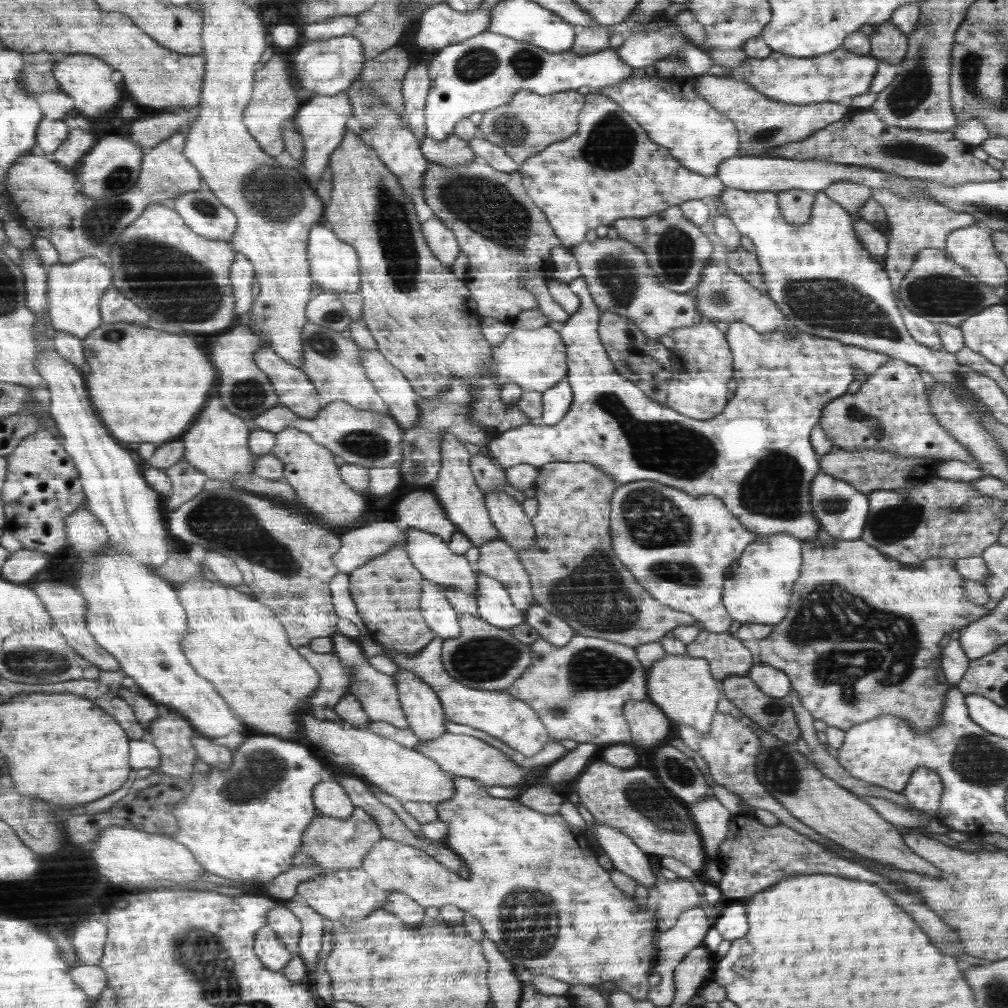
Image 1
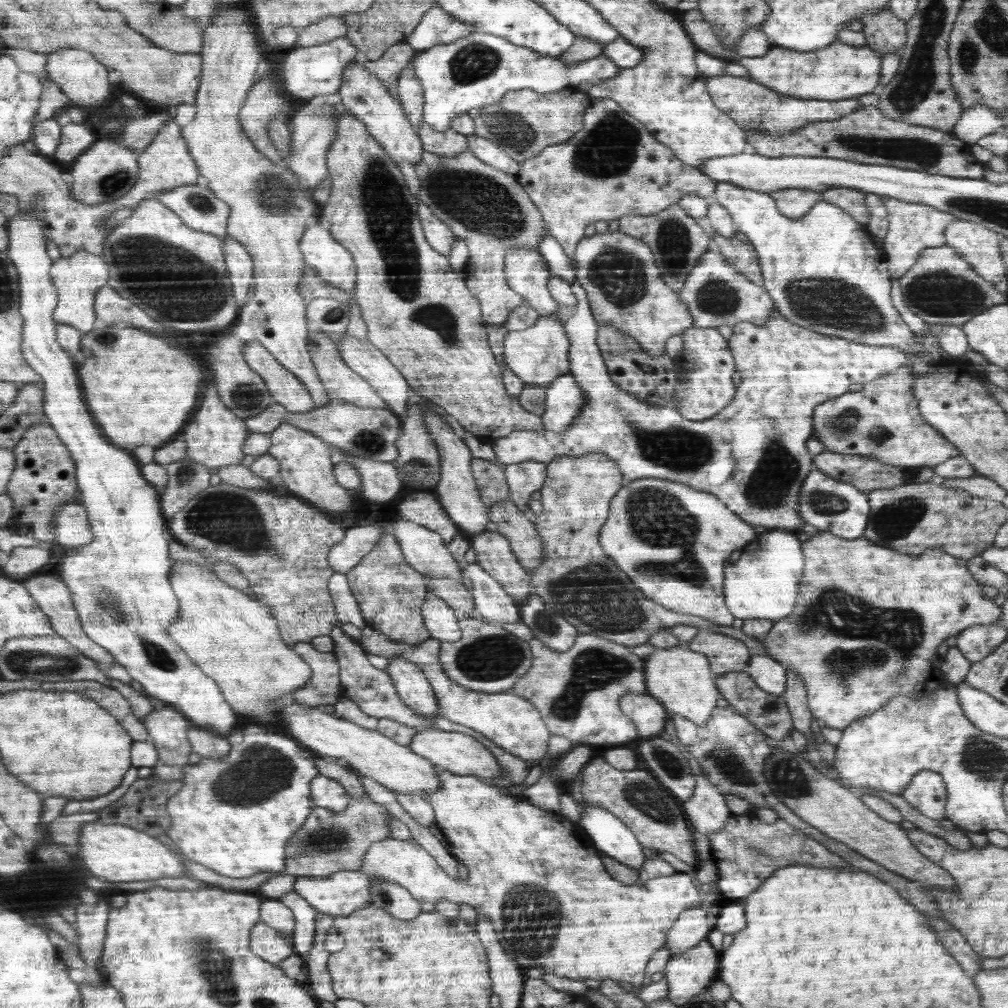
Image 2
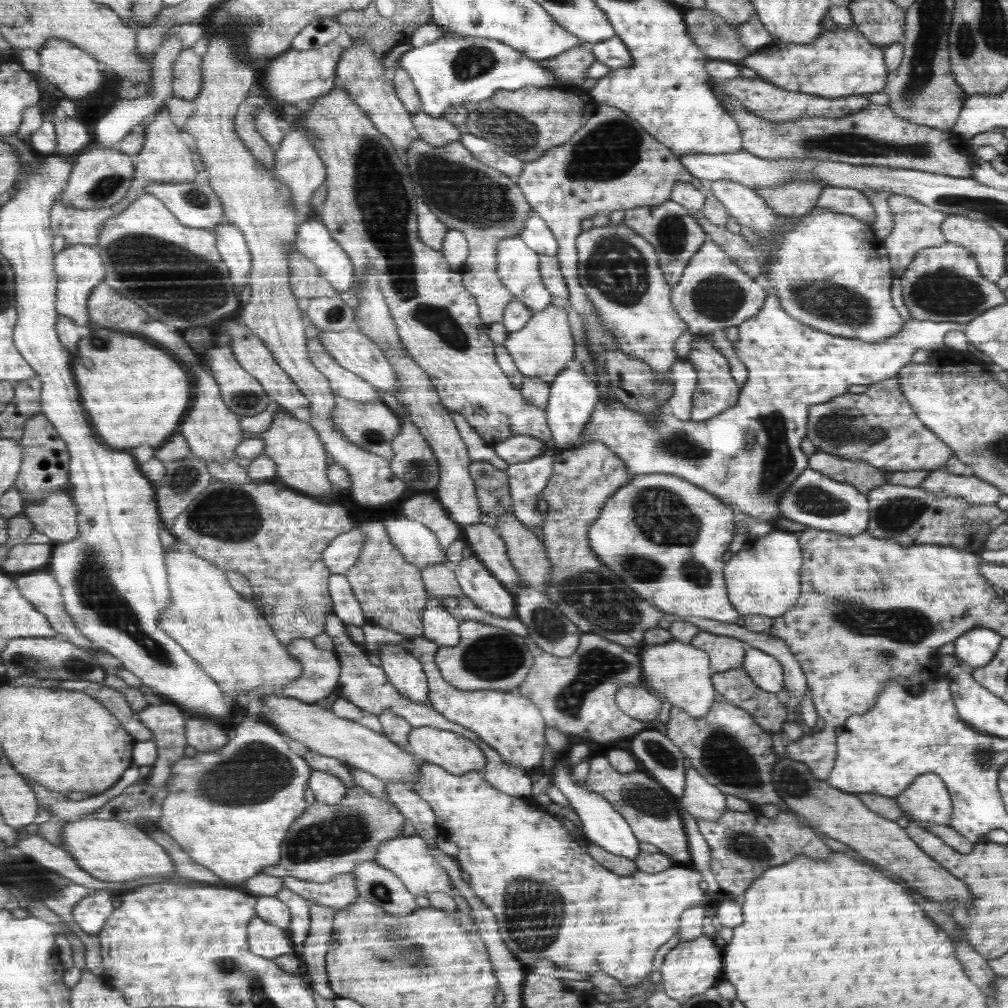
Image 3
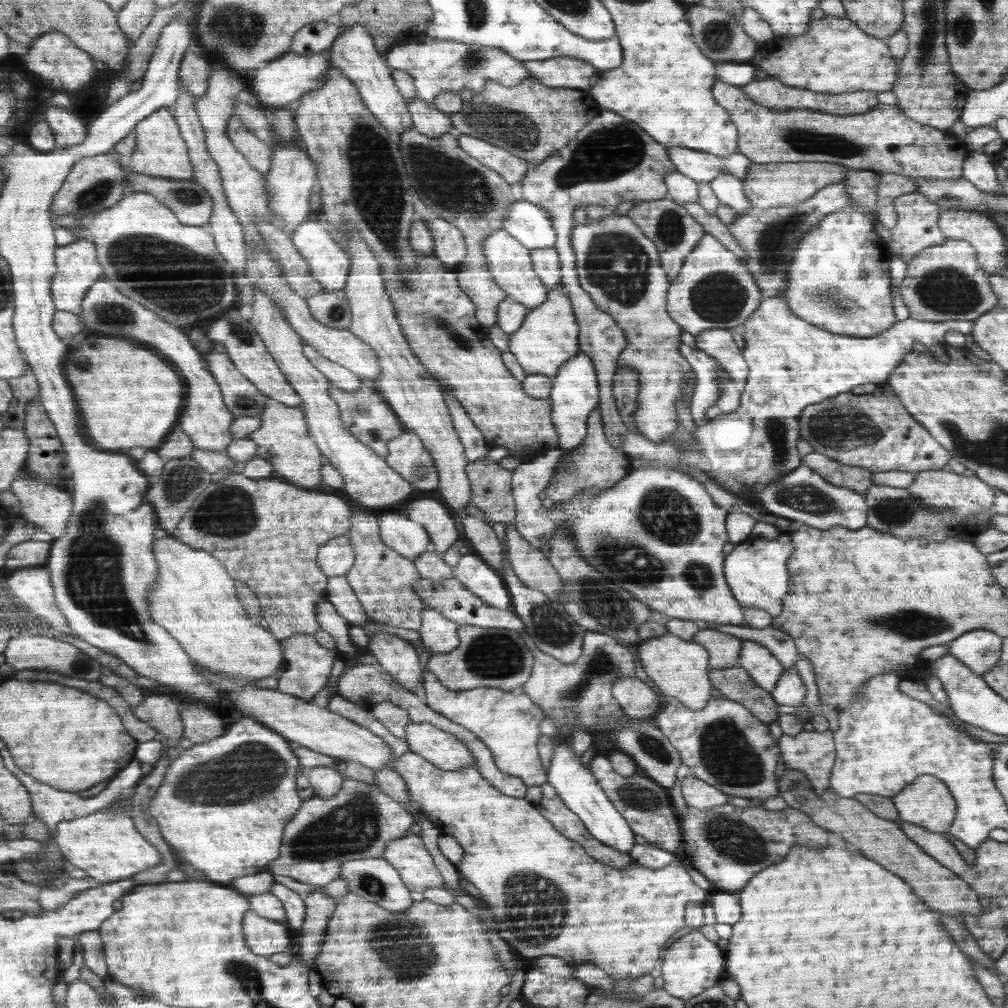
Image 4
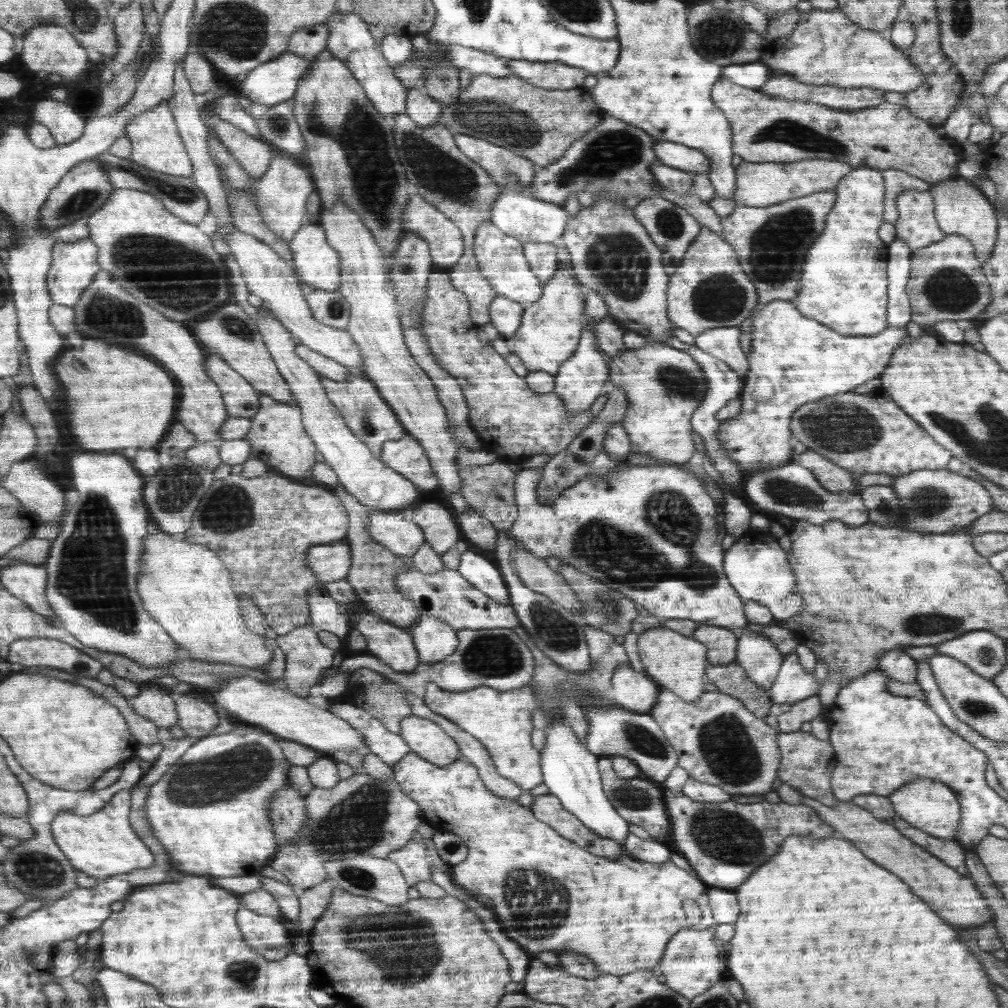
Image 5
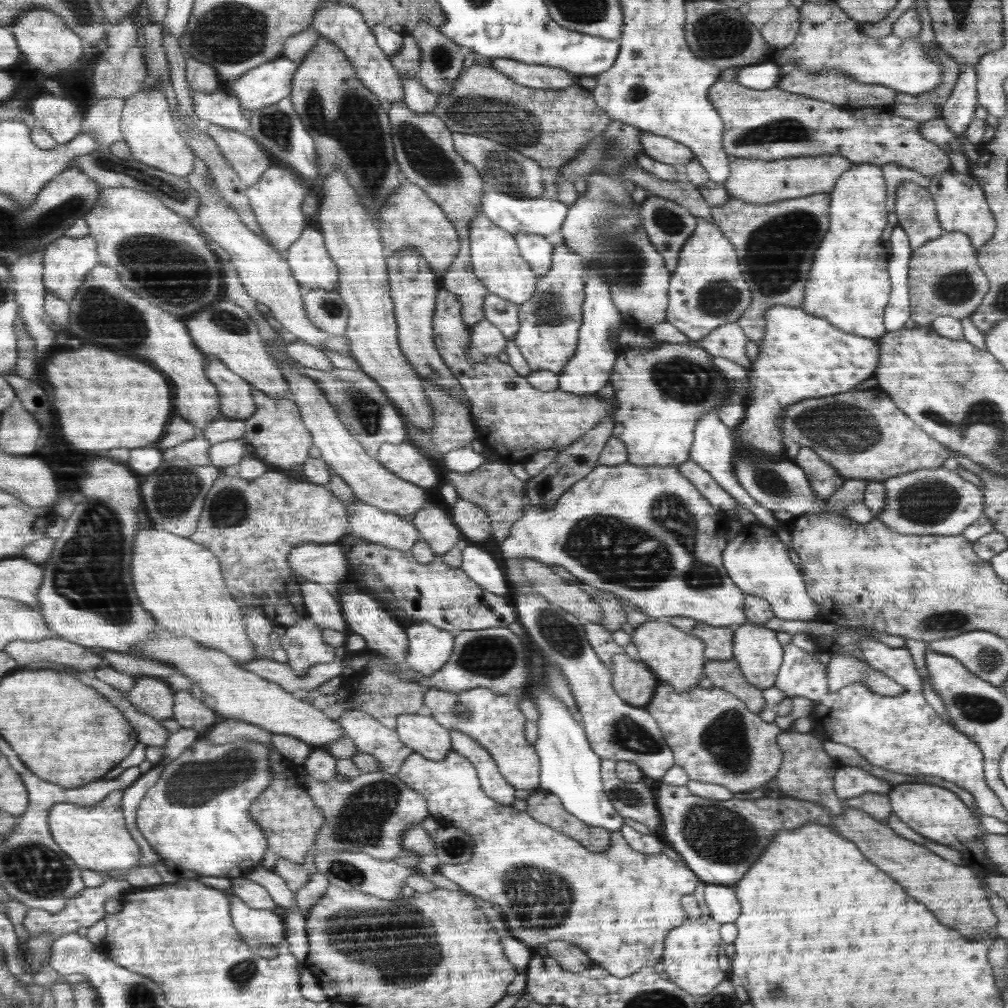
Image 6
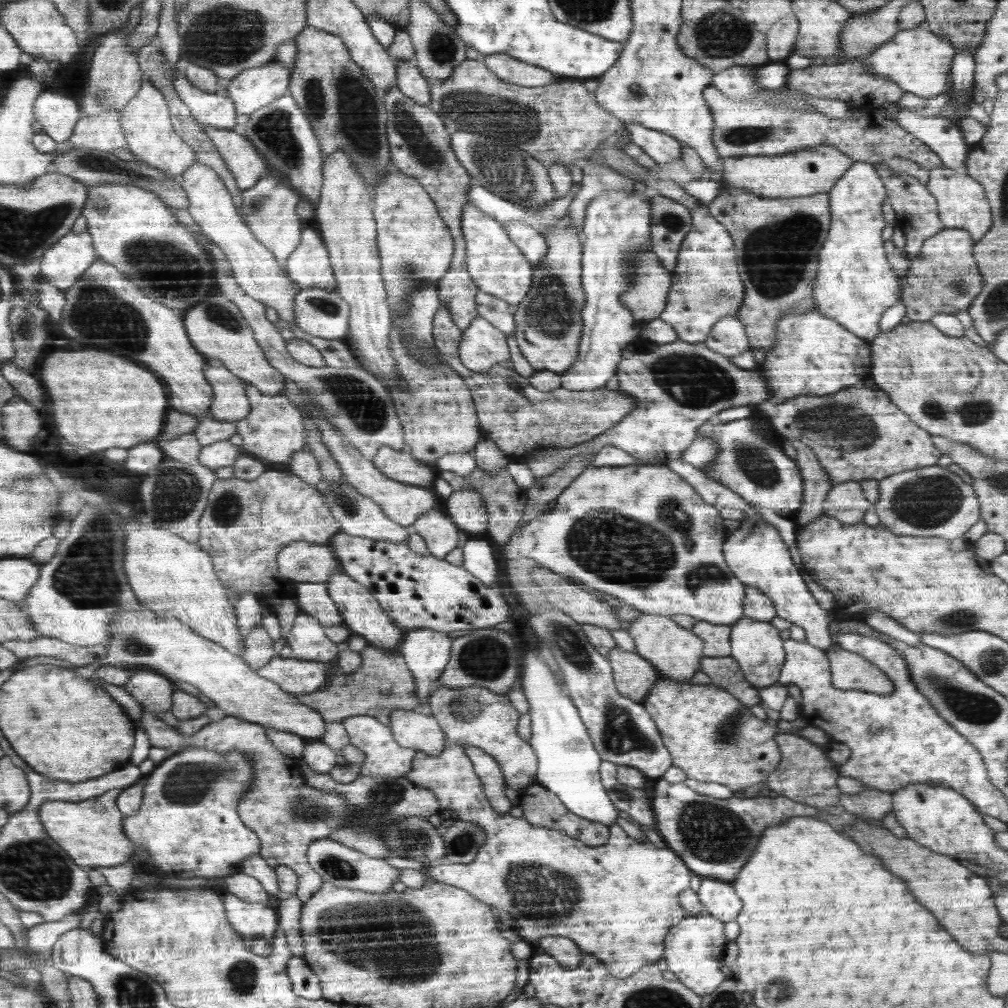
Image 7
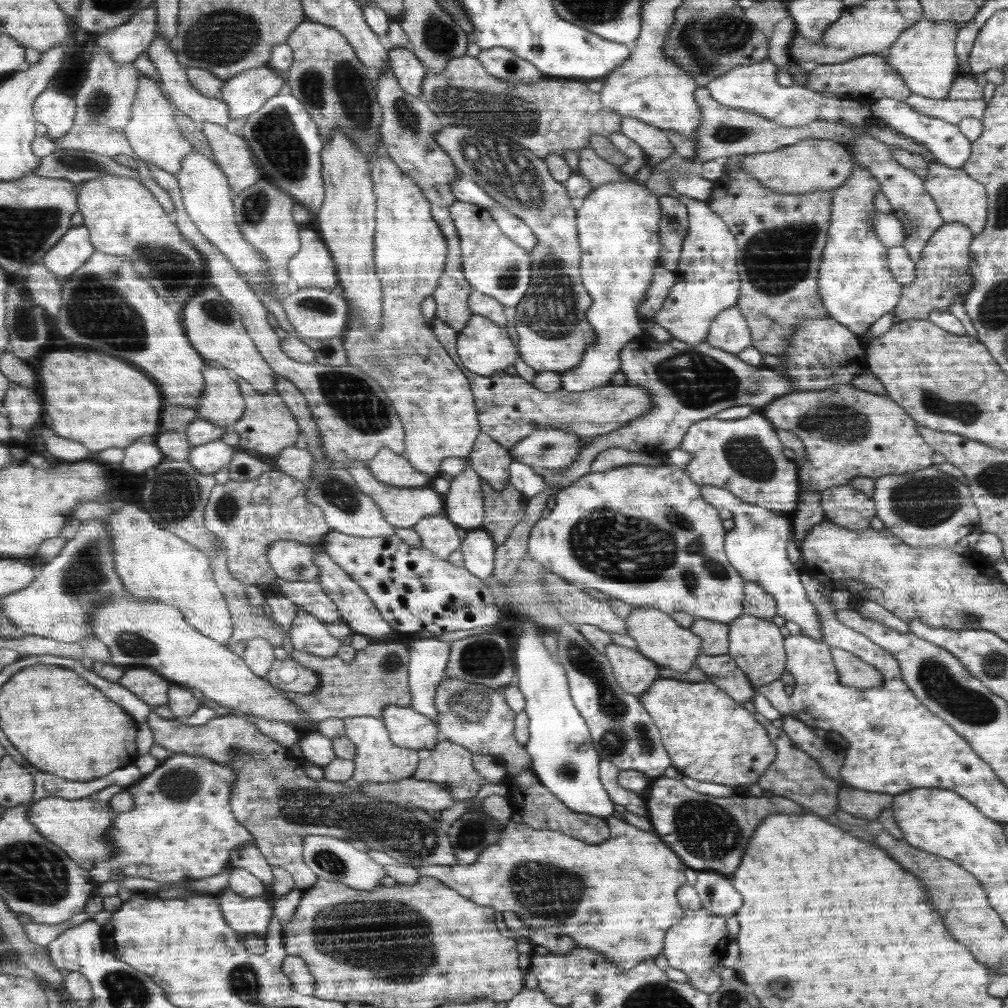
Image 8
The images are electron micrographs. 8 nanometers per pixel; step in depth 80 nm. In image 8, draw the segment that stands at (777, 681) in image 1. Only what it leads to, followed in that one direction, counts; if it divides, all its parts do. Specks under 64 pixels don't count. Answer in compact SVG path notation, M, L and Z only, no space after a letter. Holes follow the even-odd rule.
M744 615L729 622L730 626L730 648L728 654L738 664L743 674L751 680L754 688L772 684L780 680L785 671L787 660L783 645L782 633L771 619L763 619L755 616Z

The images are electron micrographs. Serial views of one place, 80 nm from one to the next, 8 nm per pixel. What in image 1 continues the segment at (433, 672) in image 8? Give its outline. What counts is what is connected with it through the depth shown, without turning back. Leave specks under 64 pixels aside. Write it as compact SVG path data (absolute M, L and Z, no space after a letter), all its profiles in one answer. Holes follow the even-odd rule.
M425 580L422 583L420 610L423 619L437 637L458 638L462 633L459 613L446 597L441 585Z

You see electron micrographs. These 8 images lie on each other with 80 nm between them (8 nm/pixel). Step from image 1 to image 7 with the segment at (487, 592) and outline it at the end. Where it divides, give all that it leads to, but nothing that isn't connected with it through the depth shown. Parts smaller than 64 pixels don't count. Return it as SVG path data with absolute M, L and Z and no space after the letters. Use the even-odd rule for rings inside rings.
M468 536L461 547L463 550L462 566L471 571L487 587L498 588L494 580L498 578L498 566L492 546L486 539L479 536ZM494 586L494 587L493 587Z

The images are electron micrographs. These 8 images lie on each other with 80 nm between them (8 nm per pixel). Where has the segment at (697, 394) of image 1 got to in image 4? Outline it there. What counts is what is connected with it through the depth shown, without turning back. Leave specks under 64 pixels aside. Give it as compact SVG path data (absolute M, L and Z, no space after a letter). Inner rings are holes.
M719 364L717 377L719 378L721 395L718 397L717 402L706 411L706 418L709 418L709 420L738 410L742 401L743 389L745 387L745 384L741 382L734 382L721 364Z

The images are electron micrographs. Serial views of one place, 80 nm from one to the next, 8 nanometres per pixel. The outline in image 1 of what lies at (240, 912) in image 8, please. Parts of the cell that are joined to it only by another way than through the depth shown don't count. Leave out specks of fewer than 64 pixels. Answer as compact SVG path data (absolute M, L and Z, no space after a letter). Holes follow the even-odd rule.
M267 924L256 934L255 953L270 970L281 971L291 962L290 951Z

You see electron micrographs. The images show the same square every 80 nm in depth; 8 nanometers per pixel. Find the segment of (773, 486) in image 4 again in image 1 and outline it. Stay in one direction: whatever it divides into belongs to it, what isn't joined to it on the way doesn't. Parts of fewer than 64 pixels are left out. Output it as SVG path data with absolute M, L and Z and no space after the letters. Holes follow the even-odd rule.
M820 472L812 482L810 495L812 509L814 509L819 522L822 522L822 528L830 536L847 541L855 541L862 537L867 518L870 516L869 494L856 490L856 487L844 479Z

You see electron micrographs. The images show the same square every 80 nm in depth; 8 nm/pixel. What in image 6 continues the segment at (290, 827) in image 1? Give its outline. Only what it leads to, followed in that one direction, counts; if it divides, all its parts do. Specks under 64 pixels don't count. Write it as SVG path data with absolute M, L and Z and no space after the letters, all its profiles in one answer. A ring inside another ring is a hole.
M202 737L180 758L166 766L158 784L148 791L140 807L137 826L172 872L182 878L221 876L238 879L260 865L269 841L259 823L249 816L248 809L271 784L273 772L269 770L268 757L272 749L249 738L216 744Z

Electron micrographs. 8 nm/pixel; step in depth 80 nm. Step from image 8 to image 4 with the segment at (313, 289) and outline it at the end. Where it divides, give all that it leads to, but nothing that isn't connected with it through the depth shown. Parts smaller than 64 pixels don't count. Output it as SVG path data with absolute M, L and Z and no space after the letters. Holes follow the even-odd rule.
M324 291L305 300L311 316L331 328L349 329L351 308L348 301L336 295L335 291Z

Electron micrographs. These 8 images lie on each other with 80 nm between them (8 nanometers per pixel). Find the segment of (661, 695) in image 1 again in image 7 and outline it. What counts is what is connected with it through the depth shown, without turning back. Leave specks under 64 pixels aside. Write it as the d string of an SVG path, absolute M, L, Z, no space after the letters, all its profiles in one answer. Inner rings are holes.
M641 613L629 623L630 627L627 628L627 632L634 639L634 652L650 661L655 670L664 674L666 679L680 684L689 684L691 678L700 671L705 657L703 649L706 644L691 629L680 626L671 617L659 614Z

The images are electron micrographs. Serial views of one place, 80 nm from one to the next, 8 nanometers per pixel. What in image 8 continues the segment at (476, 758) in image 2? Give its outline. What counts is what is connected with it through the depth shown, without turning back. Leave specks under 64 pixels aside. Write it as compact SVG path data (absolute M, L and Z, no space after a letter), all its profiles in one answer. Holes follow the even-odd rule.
M387 704L381 710L382 721L396 746L409 749L433 749L439 742L439 727L427 715L409 706Z

